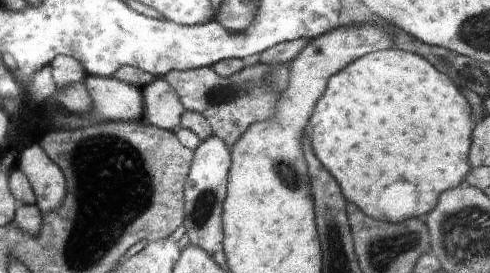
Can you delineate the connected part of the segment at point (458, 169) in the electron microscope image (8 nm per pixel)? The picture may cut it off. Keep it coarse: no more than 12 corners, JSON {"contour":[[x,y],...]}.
{"contour":[[396,47],[307,125],[348,203],[398,224],[474,167],[470,105]]}

